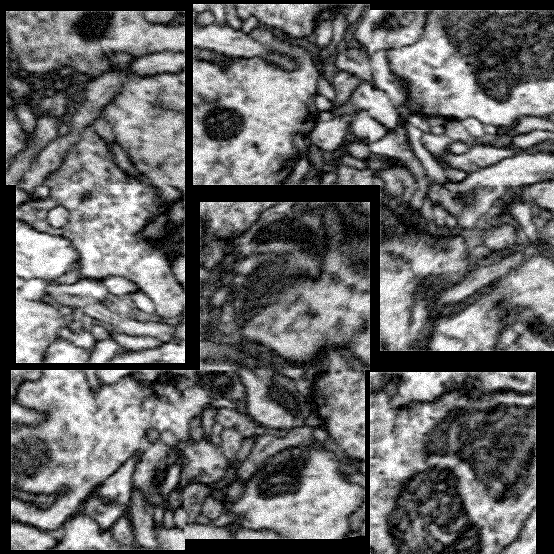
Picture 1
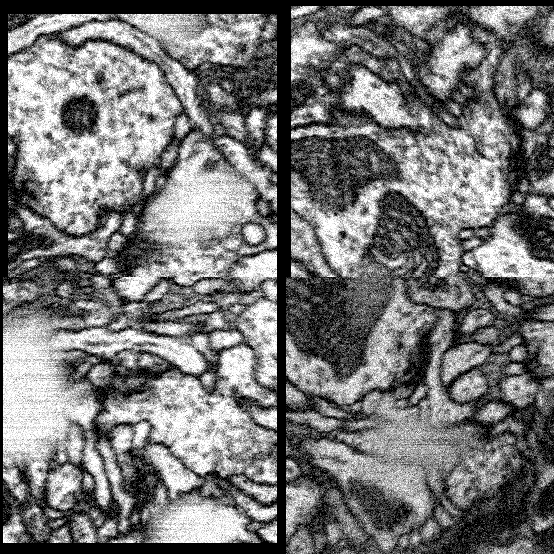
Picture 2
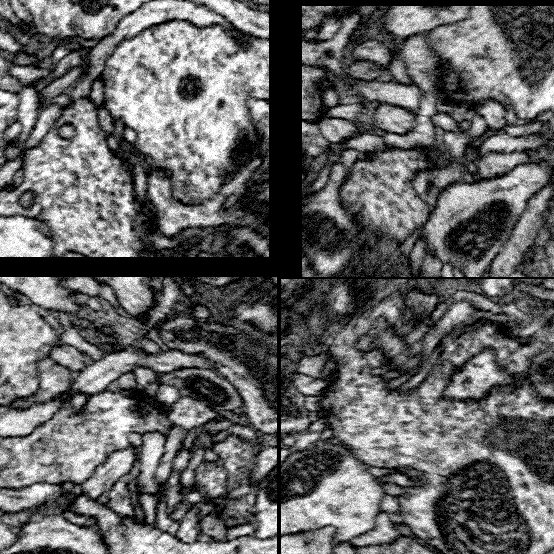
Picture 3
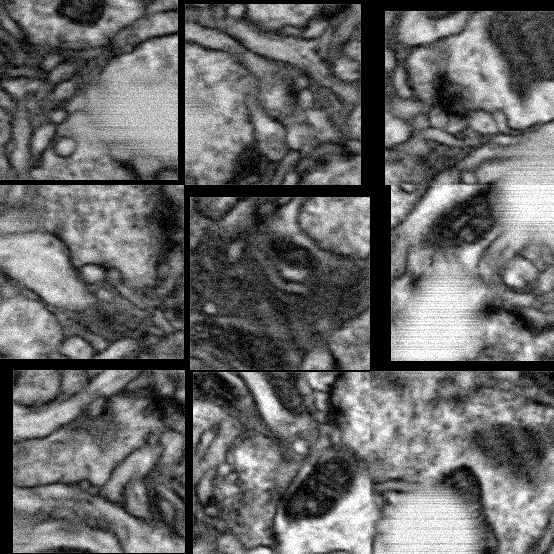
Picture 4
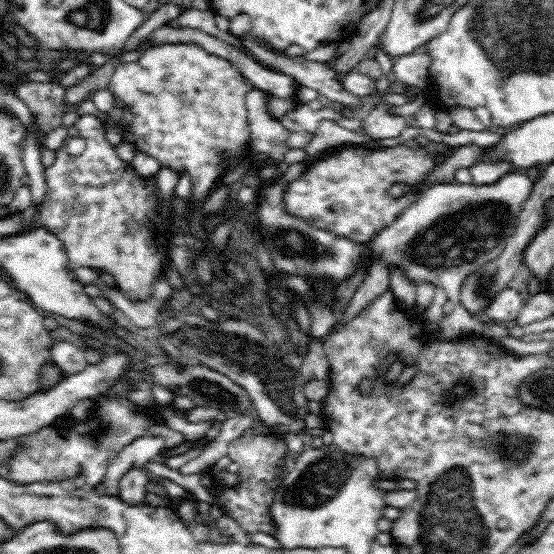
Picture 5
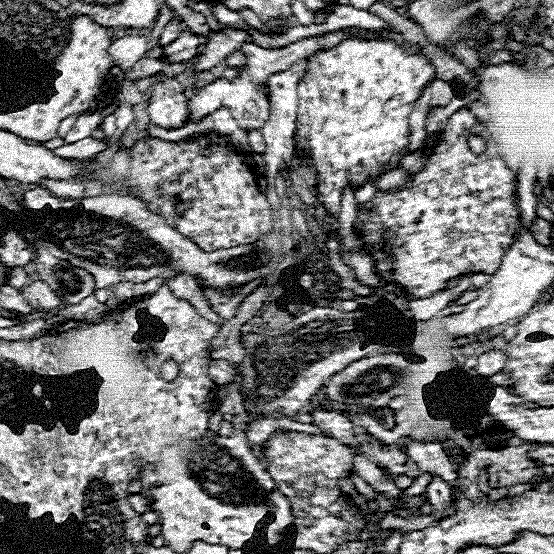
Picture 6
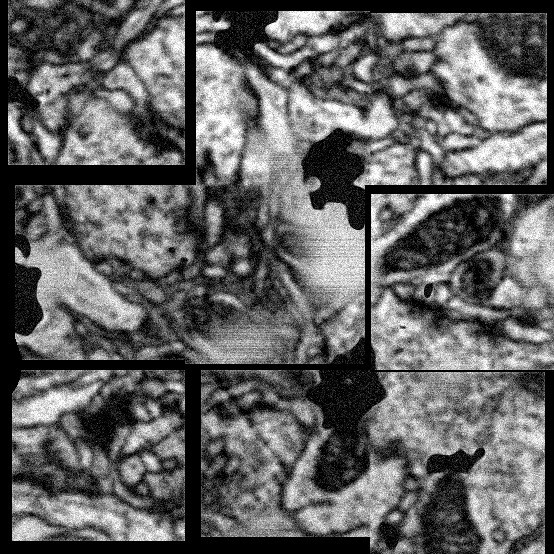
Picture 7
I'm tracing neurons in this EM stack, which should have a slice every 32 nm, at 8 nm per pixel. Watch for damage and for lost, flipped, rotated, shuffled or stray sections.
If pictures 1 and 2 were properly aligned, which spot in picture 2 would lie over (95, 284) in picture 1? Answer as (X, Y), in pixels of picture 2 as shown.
(207, 279)

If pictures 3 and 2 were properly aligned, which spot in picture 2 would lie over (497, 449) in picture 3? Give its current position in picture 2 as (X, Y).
(381, 174)

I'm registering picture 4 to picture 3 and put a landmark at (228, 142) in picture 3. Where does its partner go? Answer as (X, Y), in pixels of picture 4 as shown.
(233, 155)

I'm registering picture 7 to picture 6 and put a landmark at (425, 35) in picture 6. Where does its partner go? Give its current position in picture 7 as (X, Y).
(128, 22)

